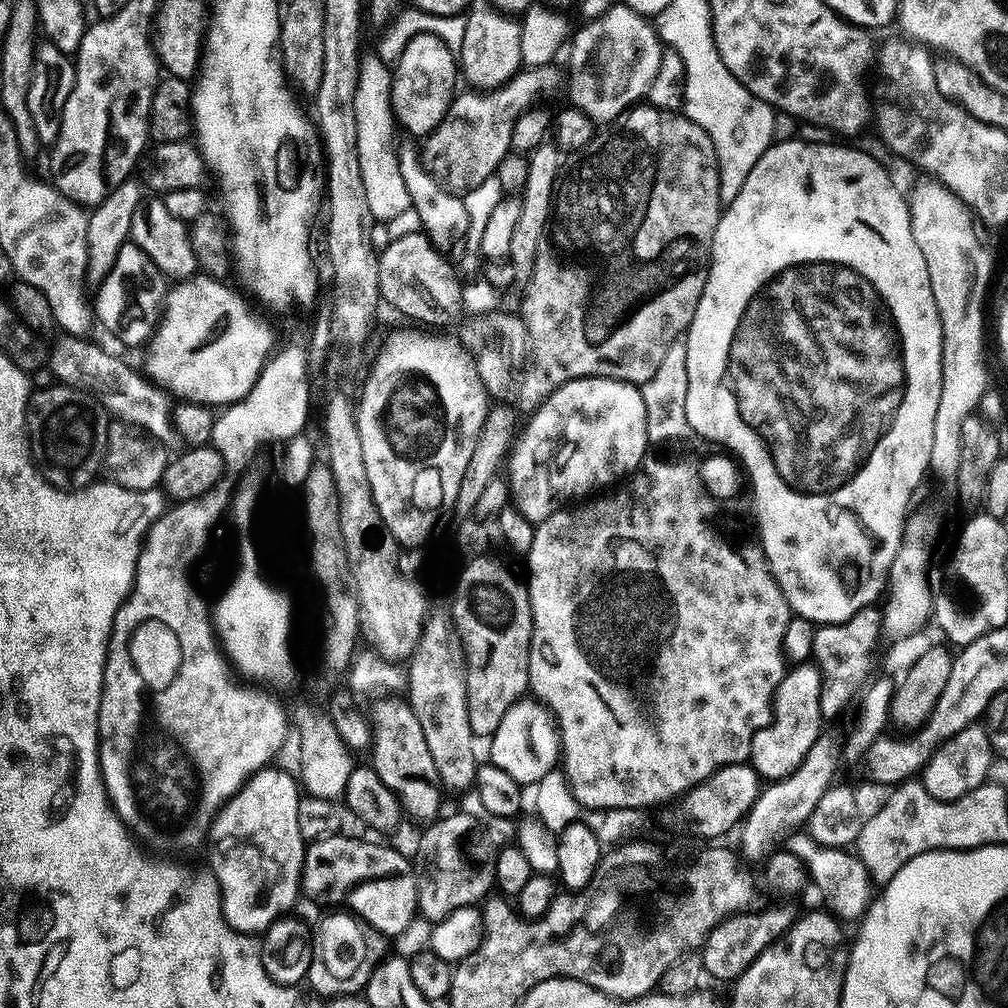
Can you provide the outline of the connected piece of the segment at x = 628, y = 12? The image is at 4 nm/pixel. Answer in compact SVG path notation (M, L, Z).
M623 2L613 3L601 16L589 20L585 28L575 29L570 48L576 51L572 72L576 77L568 84L568 96L593 122L611 122L645 99L662 55L660 37L653 21L640 16Z

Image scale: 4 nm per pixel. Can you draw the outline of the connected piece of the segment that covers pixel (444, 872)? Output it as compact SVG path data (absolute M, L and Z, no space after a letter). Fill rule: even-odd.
M468 812L443 816L433 819L427 825L429 828L420 840L416 860L414 856L418 912L429 922L442 921L459 907L479 905L491 893L488 891L494 888L497 849L492 848L483 826Z

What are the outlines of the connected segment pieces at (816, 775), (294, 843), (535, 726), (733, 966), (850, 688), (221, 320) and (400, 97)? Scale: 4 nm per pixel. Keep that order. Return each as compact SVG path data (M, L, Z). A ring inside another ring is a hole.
M828 730L821 731L819 738L807 751L802 763L790 775L780 781L769 783L757 796L751 810L741 823L742 834L741 855L747 860L763 861L772 850L772 845L790 831L807 823L808 817L814 812L818 800L833 785L833 780L839 764L842 764L842 738Z
M265 766L221 806L206 837L210 871L220 884L220 905L224 920L236 932L263 934L281 916L291 913L301 895L300 871L304 865L306 841L298 830L298 802L302 795L297 777L275 766Z
M521 698L506 710L498 730L490 738L492 756L490 762L498 770L506 770L514 782L522 786L535 786L546 774L557 767L562 756L560 733L551 712L535 698Z
M768 908L765 912L749 910L739 914L727 916L720 924L712 927L712 931L704 937L702 955L704 969L714 981L728 980L735 982L742 973L780 936L782 936L793 920L797 919L798 912L792 908Z
M873 606L863 608L846 622L817 627L814 634L812 660L820 669L820 715L825 721L832 720L847 706L854 692L869 681L868 671L872 668L872 655L876 642L881 641L881 609Z
M203 274L173 283L167 289L166 303L156 330L146 344L148 357L145 358L142 368L148 379L157 388L164 389L173 397L180 396L176 398L189 404L227 406L243 399L255 386L273 351L272 334L267 326L258 317L252 316L251 310L244 305L245 297L238 296L232 289L227 288L226 284L223 279Z
M420 32L410 38L392 73L392 110L397 125L417 138L433 132L452 105L456 80L458 84L458 60L445 40L432 32Z

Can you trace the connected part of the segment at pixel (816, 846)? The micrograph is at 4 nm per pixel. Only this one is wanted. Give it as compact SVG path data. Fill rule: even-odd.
M804 830L789 833L785 842L785 851L794 854L806 865L811 883L814 886L816 884L819 890L829 897L828 902L831 906L829 909L841 921L853 920L854 922L863 917L872 898L872 893L870 894L872 879L864 863L855 853L847 849L822 846Z

